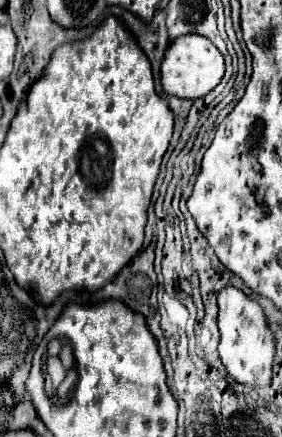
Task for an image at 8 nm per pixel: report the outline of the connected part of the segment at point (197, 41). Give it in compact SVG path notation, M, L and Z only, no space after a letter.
M182 35L170 43L166 55L162 59L162 89L168 95L176 95L182 99L198 99L208 95L224 77L224 57L202 35Z

